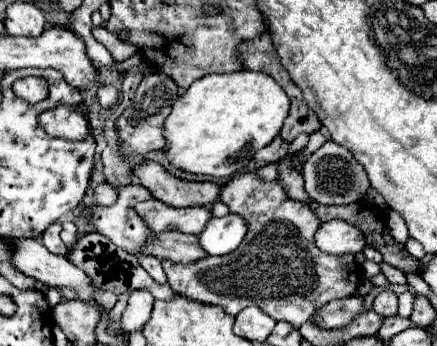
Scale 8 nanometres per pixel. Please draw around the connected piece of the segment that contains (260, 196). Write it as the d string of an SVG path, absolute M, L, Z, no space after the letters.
M256 172L238 174L222 188L220 200L230 208L230 214L238 214L244 218L248 232L242 244L228 256L200 258L196 262L182 264L182 266L162 264L168 276L168 284L176 294L188 300L198 300L202 304L220 306L230 316L236 316L246 306L258 306L276 322L286 320L294 328L298 328L304 322L314 322L312 312L316 312L316 308L328 304L330 300L350 296L356 290L356 286L362 282L362 268L356 264L352 254L330 256L316 248L314 232L320 226L320 220L316 218L316 214L310 210L308 204L288 198L278 180L264 182Z

